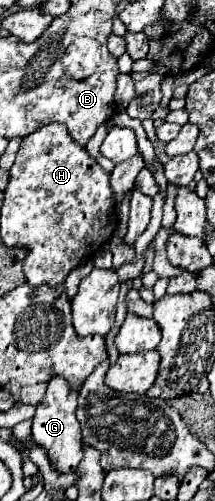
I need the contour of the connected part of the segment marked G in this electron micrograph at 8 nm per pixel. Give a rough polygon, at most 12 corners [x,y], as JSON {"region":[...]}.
{"region":[[54,376],[32,436],[58,472],[82,460],[78,392]]}

